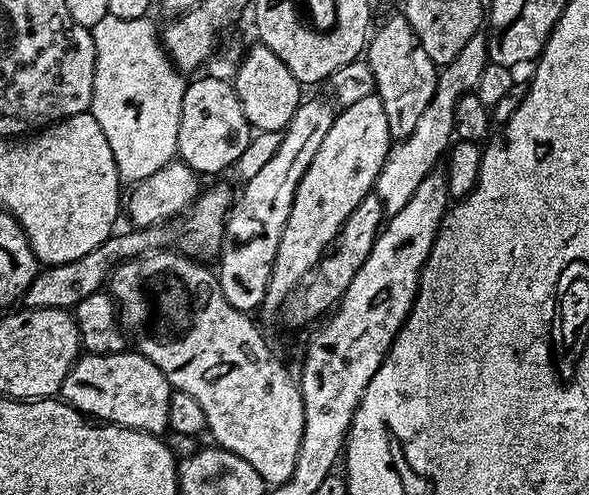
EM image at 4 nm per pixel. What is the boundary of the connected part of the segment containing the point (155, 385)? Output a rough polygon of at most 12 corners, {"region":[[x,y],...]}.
{"region":[[137,351],[80,356],[61,397],[79,413],[168,432],[172,392]]}

